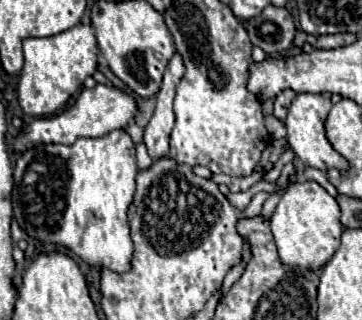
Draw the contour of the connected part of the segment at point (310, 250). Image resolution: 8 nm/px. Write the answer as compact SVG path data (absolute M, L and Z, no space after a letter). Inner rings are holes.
M317 182L291 184L281 196L269 224L281 262L299 270L321 270L341 246L343 226L339 222L339 206Z

